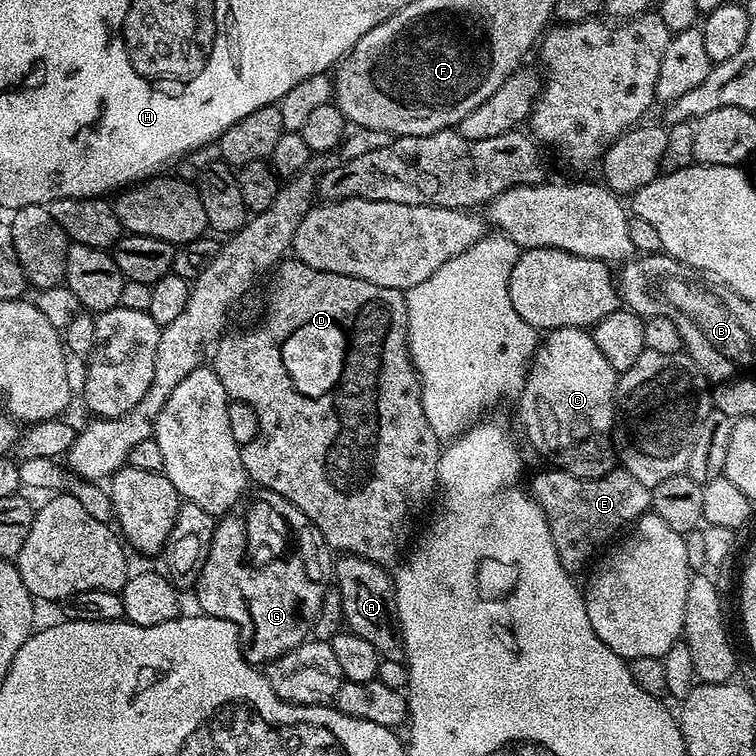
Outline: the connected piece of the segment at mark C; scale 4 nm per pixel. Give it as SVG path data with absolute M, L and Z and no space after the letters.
M554 328L547 333L548 336L539 341L536 355L532 358L532 366L528 370L528 377L524 380L524 387L518 393L520 400L520 420L524 423L524 432L528 435L528 440L545 456L548 460L553 460L555 467L562 472L569 472L571 476L581 476L587 480L593 480L599 476L605 476L612 471L617 463L618 457L614 447L614 429L616 426L616 381L618 373L606 362L606 357L602 355L602 350L594 342L591 331L583 328Z

